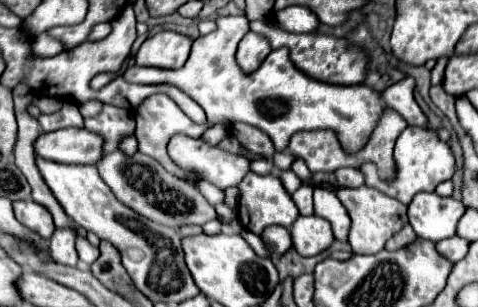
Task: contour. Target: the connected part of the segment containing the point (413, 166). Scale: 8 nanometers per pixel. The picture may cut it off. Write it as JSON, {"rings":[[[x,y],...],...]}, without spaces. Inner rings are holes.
{"rings":[[[407,126],[397,142],[395,142],[395,162],[397,162],[397,178],[393,182],[381,182],[377,178],[377,166],[371,162],[363,162],[361,164],[361,172],[365,176],[365,184],[371,188],[377,188],[379,192],[409,204],[411,198],[417,192],[435,192],[437,184],[449,180],[455,172],[455,158],[449,150],[447,142],[441,142],[435,134],[435,130],[427,130],[427,128],[419,128],[419,126]]]}

